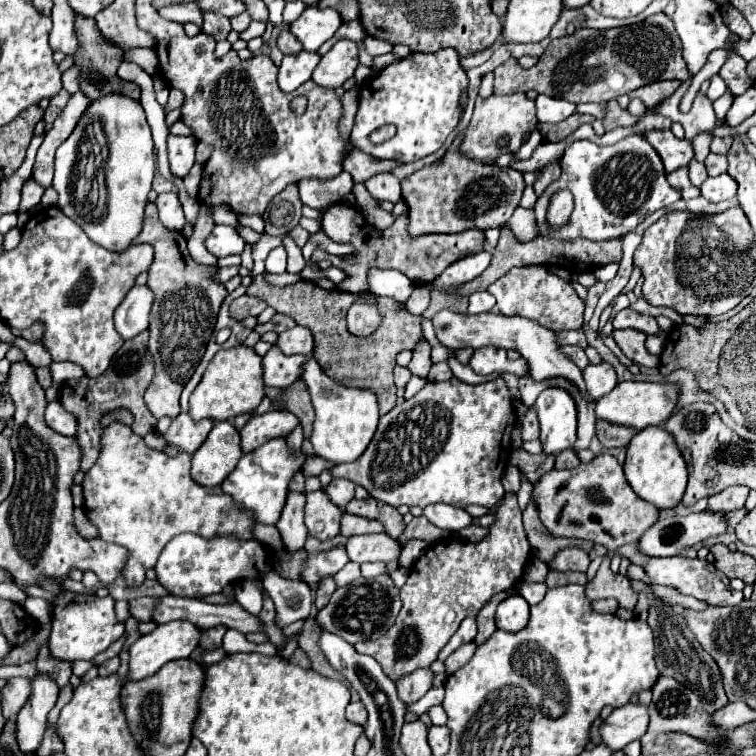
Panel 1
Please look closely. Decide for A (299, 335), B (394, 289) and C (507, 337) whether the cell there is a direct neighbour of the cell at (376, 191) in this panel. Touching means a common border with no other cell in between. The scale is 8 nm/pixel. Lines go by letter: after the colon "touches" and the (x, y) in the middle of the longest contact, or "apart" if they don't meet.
A: apart
B: apart
C: apart

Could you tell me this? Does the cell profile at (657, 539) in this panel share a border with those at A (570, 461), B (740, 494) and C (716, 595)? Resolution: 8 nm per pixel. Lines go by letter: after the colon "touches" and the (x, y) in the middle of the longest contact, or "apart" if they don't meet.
A: apart
B: touches (716, 512)
C: touches (665, 556)

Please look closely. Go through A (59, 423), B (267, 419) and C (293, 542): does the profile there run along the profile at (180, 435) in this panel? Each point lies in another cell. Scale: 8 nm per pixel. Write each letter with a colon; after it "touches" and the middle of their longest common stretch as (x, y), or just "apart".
A: apart
B: apart
C: apart

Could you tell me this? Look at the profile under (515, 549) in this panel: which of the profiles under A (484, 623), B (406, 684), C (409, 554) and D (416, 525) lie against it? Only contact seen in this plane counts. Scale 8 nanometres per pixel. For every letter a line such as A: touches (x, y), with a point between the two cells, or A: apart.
A: touches (492, 596)
B: touches (411, 672)
C: touches (421, 556)
D: touches (438, 541)

